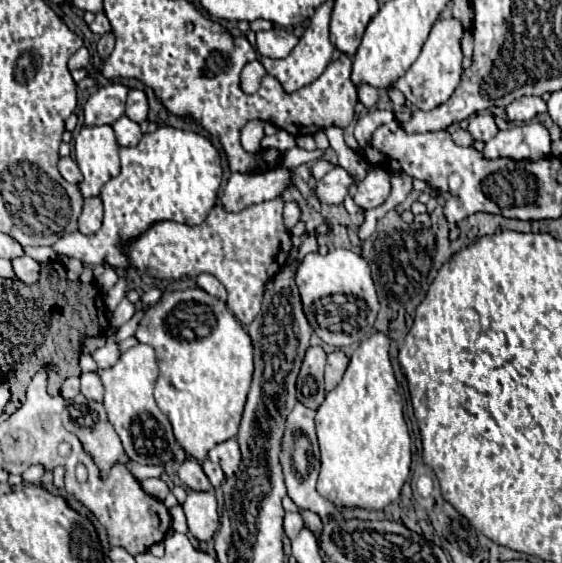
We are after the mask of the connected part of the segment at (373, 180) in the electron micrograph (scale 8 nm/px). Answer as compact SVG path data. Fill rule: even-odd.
M373 170L367 174L365 180L357 182L357 194L355 194L355 204L369 210L381 206L391 192L391 182L389 176L383 170Z

